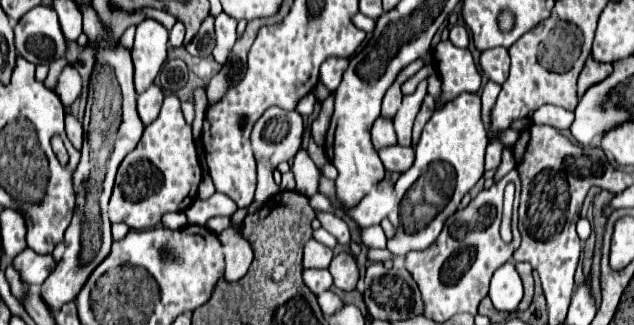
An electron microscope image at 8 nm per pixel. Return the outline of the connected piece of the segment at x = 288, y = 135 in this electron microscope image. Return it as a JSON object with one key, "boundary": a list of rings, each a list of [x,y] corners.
{"boundary":[[[270,107],[256,121],[252,135],[250,135],[250,141],[252,141],[252,149],[254,149],[254,157],[256,157],[256,169],[258,169],[256,201],[266,203],[270,197],[274,197],[278,193],[278,187],[272,179],[272,171],[278,167],[278,163],[290,161],[302,145],[302,117],[296,111],[284,111],[280,107]]]}

